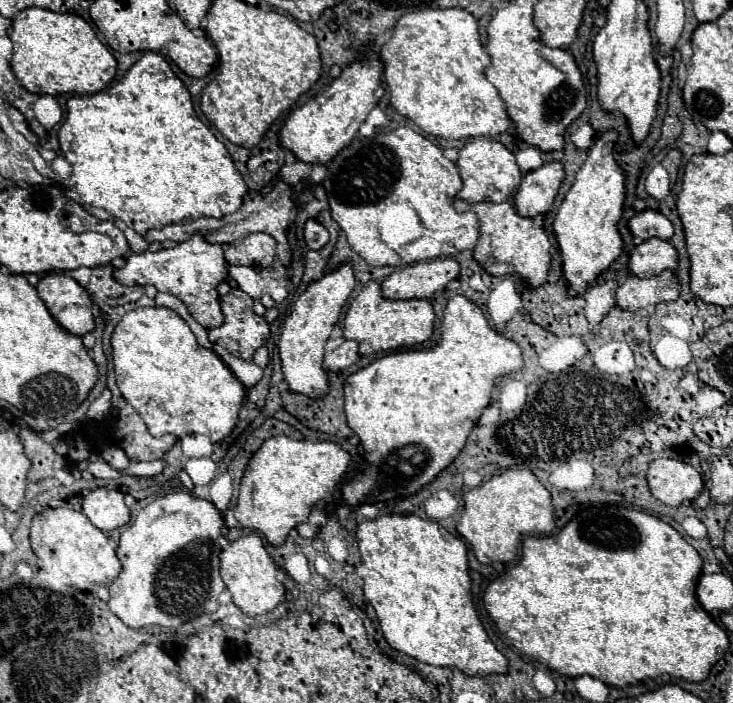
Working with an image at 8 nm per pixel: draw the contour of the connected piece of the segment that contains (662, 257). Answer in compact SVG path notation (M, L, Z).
M646 239L638 243L628 259L628 271L636 277L652 277L664 269L676 267L676 251L670 241Z

